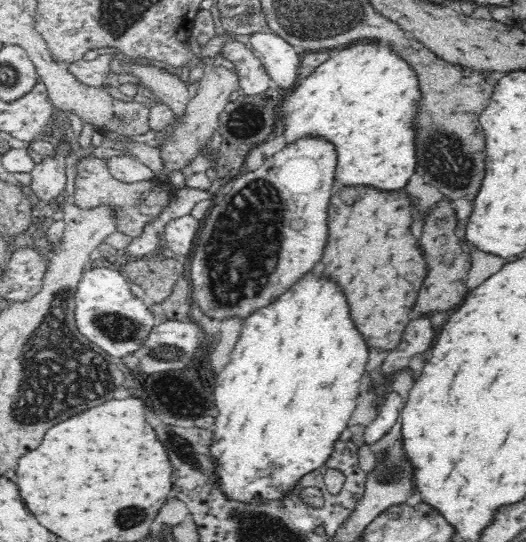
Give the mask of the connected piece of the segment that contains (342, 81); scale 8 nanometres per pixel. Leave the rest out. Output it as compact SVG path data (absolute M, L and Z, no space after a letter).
M370 43L352 45L348 49L334 49L326 62L282 93L278 122L282 125L284 148L304 141L326 140L336 150L336 178L344 184L344 188L366 186L384 193L398 192L406 186L416 168L412 150L412 126L408 126L408 122L412 122L412 102L417 102L417 95L416 77L412 76L412 69L408 69L408 65L400 61L390 49Z

